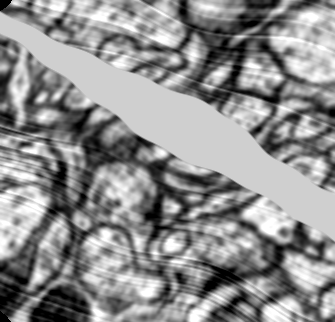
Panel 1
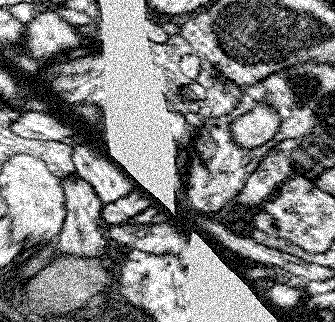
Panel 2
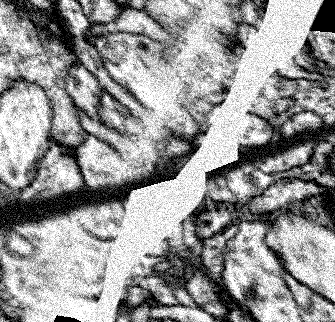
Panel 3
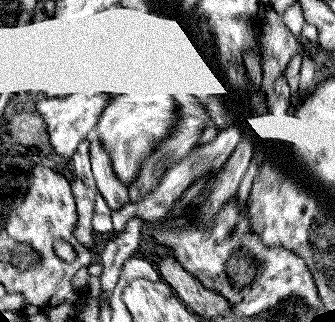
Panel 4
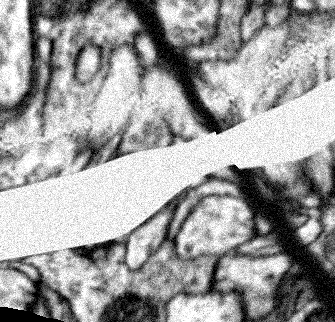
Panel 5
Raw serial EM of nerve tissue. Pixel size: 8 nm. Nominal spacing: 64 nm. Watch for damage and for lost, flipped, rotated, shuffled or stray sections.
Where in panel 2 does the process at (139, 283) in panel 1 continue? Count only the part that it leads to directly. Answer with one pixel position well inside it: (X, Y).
(249, 130)

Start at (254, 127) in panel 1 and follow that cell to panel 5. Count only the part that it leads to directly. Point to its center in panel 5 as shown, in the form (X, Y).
(216, 225)

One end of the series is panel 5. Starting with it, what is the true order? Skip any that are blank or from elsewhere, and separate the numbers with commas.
5, 4, 2, 3, 1

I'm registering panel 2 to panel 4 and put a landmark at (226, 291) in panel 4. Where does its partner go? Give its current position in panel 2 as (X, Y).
(264, 148)

